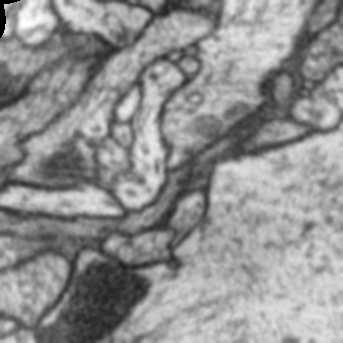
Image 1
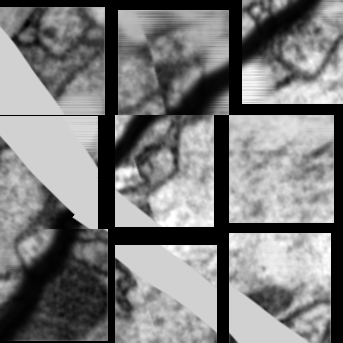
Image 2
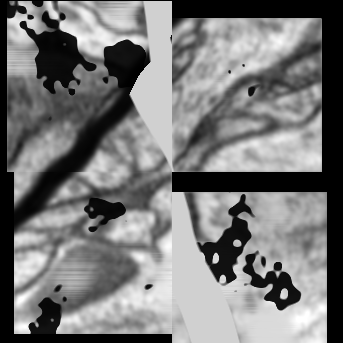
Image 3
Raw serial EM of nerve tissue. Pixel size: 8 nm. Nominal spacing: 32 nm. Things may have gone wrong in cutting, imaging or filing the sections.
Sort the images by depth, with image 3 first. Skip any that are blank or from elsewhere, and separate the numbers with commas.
3, 1, 2

